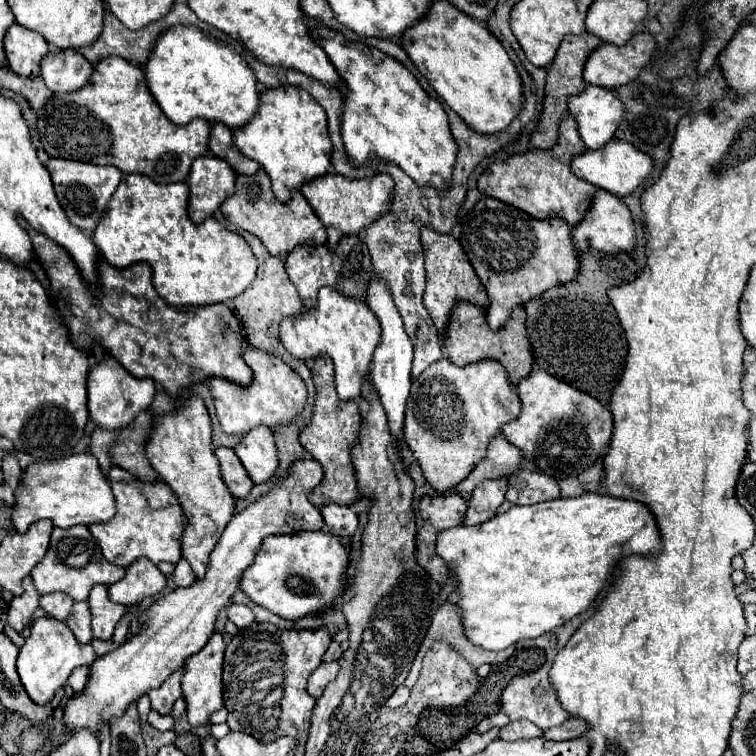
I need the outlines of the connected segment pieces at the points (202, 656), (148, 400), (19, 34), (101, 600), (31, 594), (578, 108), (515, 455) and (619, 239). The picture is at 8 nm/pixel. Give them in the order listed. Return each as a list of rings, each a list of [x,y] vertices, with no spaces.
[[[214,633],[210,641],[194,655],[184,661],[184,677],[182,677],[182,697],[186,699],[186,715],[192,727],[208,725],[210,715],[222,709],[222,659],[224,659],[226,643],[220,633]]]
[[[106,357],[102,363],[94,365],[88,375],[88,413],[96,427],[108,431],[120,431],[128,427],[140,411],[148,409],[154,399],[154,381],[132,377],[116,359]]]
[[[14,23],[4,37],[4,49],[8,59],[8,69],[16,75],[36,79],[40,77],[40,59],[48,55],[48,43],[36,31],[28,31]]]
[[[96,585],[90,591],[88,605],[92,611],[92,633],[94,633],[94,637],[108,641],[112,637],[116,623],[124,617],[126,607],[110,601],[104,585]]]
[[[26,577],[22,581],[22,587],[24,587],[24,595],[14,597],[10,603],[10,609],[8,609],[8,625],[18,633],[22,633],[24,629],[30,627],[32,613],[36,611],[38,599],[40,599],[40,595],[32,583],[32,577]]]
[[[588,85],[584,89],[584,93],[570,97],[568,109],[574,115],[580,137],[584,139],[588,149],[600,149],[606,143],[610,143],[616,137],[616,127],[620,127],[620,119],[624,117],[624,103],[620,103],[620,97],[616,95],[616,91],[604,89],[604,87],[594,87],[594,85]]]
[[[498,435],[496,439],[490,441],[486,457],[470,471],[470,475],[456,487],[456,491],[470,493],[484,479],[510,477],[512,473],[516,473],[520,469],[522,459],[524,459],[524,453],[520,449],[512,447],[512,443],[508,443],[508,439],[504,439],[504,435]]]
[[[596,191],[592,201],[592,209],[580,223],[580,227],[572,229],[572,241],[580,251],[604,251],[604,253],[632,253],[636,249],[636,223],[630,217],[630,209],[626,203],[616,197],[608,195],[608,191]]]

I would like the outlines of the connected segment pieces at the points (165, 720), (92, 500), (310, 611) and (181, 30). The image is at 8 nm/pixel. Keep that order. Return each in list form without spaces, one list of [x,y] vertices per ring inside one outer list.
[[[150,711],[148,723],[150,723],[152,727],[156,727],[158,731],[162,731],[162,729],[172,729],[172,725],[174,725],[174,721],[172,721],[168,715],[160,715],[158,711]]]
[[[80,453],[62,457],[58,461],[40,461],[28,465],[16,491],[12,523],[18,533],[26,533],[28,527],[40,519],[52,519],[54,527],[68,529],[74,525],[108,523],[114,519],[114,515],[114,495],[106,475],[98,465],[98,459],[92,453]]]
[[[302,531],[294,535],[272,535],[264,539],[254,563],[244,571],[240,589],[268,611],[288,621],[298,621],[334,607],[346,587],[346,569],[348,549],[330,533]]]
[[[172,27],[164,35],[158,37],[152,55],[146,63],[146,81],[148,87],[158,101],[164,115],[176,125],[188,125],[190,119],[206,119],[208,123],[224,123],[230,129],[244,127],[252,121],[260,107],[260,87],[254,79],[254,71],[248,63],[232,49],[218,45],[208,39],[198,27]]]

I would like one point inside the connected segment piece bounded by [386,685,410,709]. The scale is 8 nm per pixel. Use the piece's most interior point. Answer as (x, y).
(400, 696)

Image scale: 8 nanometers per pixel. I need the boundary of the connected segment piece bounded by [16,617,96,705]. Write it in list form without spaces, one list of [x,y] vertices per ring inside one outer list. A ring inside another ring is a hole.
[[[52,617],[38,619],[32,629],[26,643],[20,647],[18,653],[18,675],[26,689],[26,693],[38,703],[46,705],[54,699],[56,691],[66,685],[66,679],[76,667],[90,665],[96,659],[94,649],[90,645],[82,645],[70,631],[70,627],[64,621],[56,621]]]

